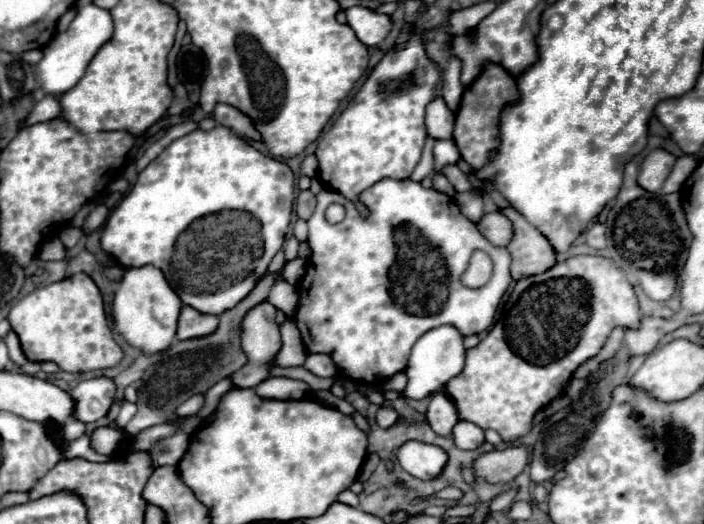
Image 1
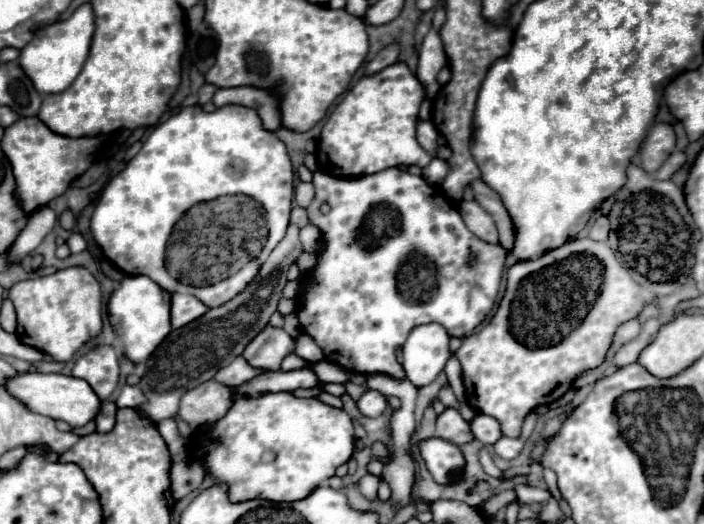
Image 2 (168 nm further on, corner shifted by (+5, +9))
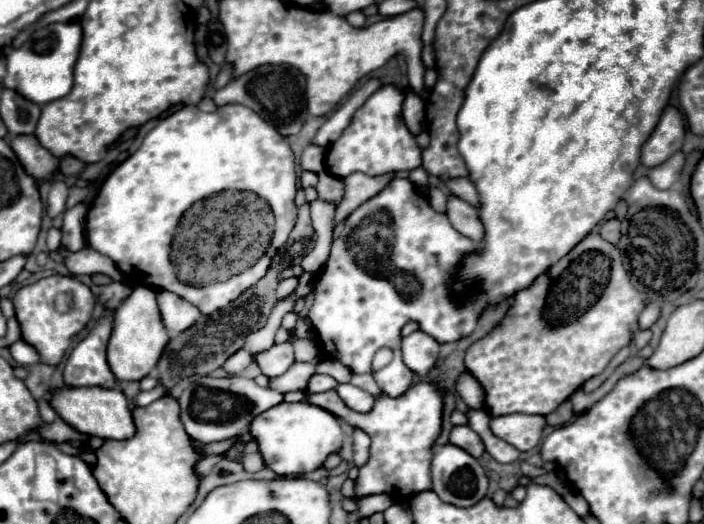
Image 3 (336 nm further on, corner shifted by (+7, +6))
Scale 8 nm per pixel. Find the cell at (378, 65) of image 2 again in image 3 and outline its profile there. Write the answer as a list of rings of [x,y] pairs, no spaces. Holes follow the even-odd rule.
[[[368,78],[368,80],[348,98],[348,102],[326,120],[326,124],[318,130],[318,134],[314,136],[312,142],[314,142],[316,146],[324,146],[324,148],[330,146],[330,144],[342,134],[342,130],[350,124],[352,114],[354,114],[354,112],[366,102],[366,98],[368,98],[370,94],[374,94],[380,86],[382,86],[382,80],[380,80],[380,78]]]

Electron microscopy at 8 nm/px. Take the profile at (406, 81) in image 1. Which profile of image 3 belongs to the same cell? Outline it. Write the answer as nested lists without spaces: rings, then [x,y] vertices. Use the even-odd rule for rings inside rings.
[[[386,84],[378,88],[352,116],[348,128],[342,136],[332,142],[326,150],[326,170],[332,176],[346,178],[354,172],[364,172],[368,176],[378,176],[386,172],[398,170],[414,170],[422,166],[420,154],[422,148],[408,132],[402,120],[402,104],[404,92],[398,90],[394,84]]]

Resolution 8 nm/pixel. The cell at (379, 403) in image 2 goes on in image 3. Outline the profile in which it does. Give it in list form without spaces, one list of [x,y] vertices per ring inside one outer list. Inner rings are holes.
[[[338,384],[338,386],[336,386],[336,392],[338,392],[338,396],[344,400],[344,404],[346,404],[348,408],[356,410],[356,412],[364,412],[364,414],[366,414],[368,410],[372,410],[372,406],[374,406],[374,402],[376,402],[376,398],[374,398],[372,394],[360,390],[360,388],[352,386],[352,384]]]

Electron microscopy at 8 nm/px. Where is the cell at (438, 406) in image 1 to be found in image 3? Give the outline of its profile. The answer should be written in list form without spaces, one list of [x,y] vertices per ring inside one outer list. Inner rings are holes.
[[[454,426],[448,438],[450,438],[450,442],[454,446],[466,450],[474,458],[480,458],[482,452],[484,452],[484,444],[482,444],[480,436],[472,428],[468,428],[468,426]]]

